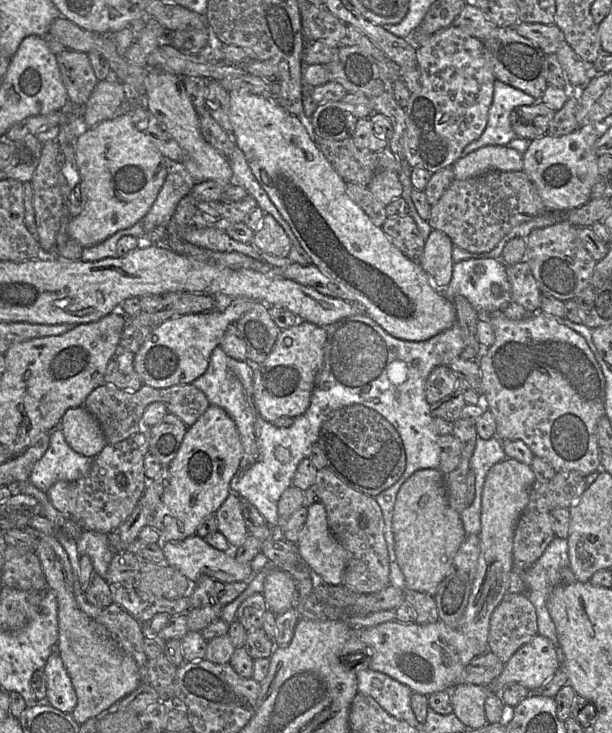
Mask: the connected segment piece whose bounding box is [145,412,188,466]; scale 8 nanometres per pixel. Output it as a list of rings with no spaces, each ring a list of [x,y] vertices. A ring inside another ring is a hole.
[[[168,412],[159,423],[145,430],[149,440],[149,452],[165,466],[170,465],[176,457],[188,426],[178,416]]]

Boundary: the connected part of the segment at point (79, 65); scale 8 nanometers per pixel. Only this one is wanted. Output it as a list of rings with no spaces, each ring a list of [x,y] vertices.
[[[66,49],[56,54],[56,58],[70,103],[84,107],[99,82],[88,54]]]

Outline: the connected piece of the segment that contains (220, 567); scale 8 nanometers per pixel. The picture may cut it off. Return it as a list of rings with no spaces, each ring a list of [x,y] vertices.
[[[197,535],[190,536],[181,541],[163,543],[162,551],[166,563],[176,568],[192,583],[197,582],[203,575],[223,583],[248,582],[255,574],[250,564],[243,564],[236,560],[233,549],[226,552],[220,551],[209,545],[204,538]]]

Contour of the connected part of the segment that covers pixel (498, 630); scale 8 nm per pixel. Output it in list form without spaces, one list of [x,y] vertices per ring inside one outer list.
[[[506,593],[490,617],[488,650],[503,663],[538,634],[536,610],[523,593]]]

